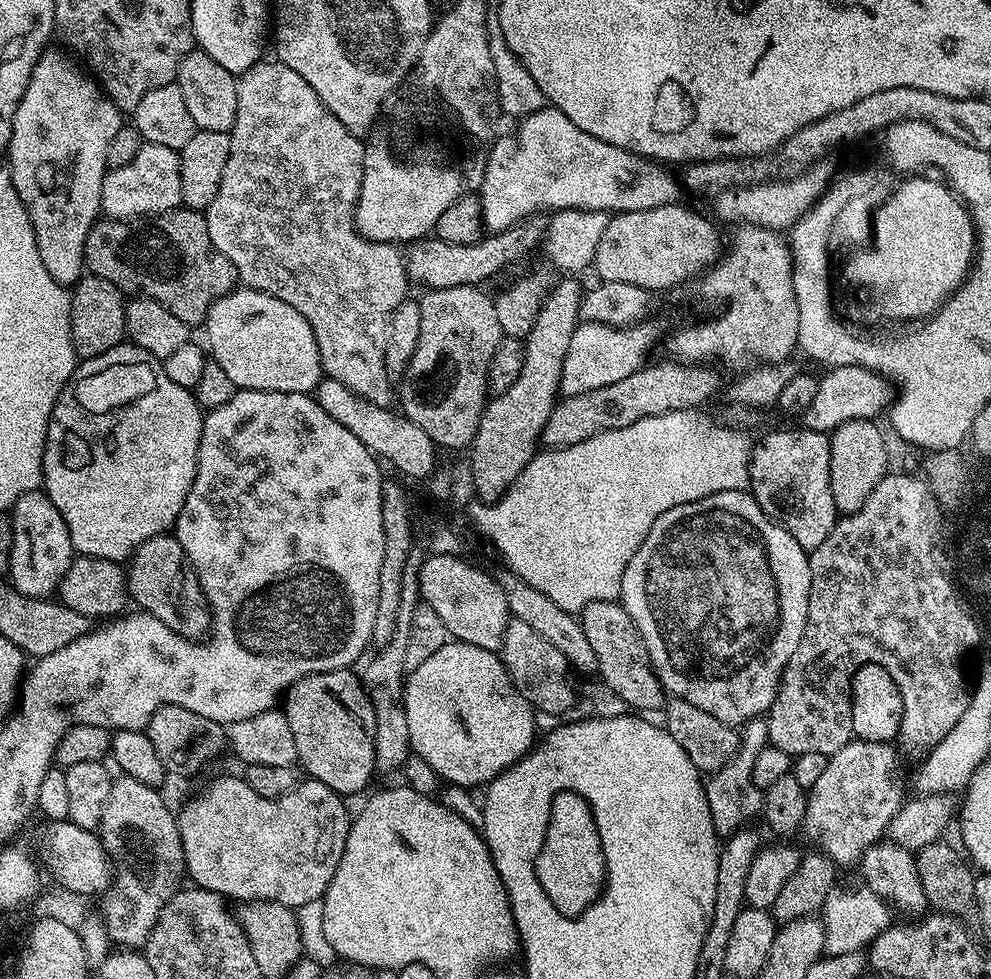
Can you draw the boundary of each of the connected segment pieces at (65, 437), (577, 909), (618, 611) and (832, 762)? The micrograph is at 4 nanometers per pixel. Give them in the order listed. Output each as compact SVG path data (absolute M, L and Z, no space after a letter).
M125 342L106 354L81 359L71 369L44 439L42 488L58 506L79 555L124 562L142 542L175 529L186 494L194 486L204 417L195 395L178 382L170 382L163 363L134 343Z
M560 791L552 799L551 812L548 818L546 836L542 850L535 862L535 874L539 884L546 891L546 896L564 917L574 918L599 899L603 891L605 878L605 856L602 854L601 838L597 824L594 822L593 812L589 804L574 791Z
M595 600L594 602L583 605L579 610L581 612L578 612L578 619L582 630L586 630L586 639L590 641L590 646L593 648L596 657L598 657L599 679L604 679L605 686L622 703L629 704L632 707L629 709L635 710L640 714L652 714L648 712L659 713L666 703L666 693L656 676L652 659L646 650L646 642L623 604L614 600Z
M853 738L836 753L828 756L826 771L819 776L818 782L814 782L812 788L807 789L808 805L806 806L806 814L804 815L802 825L802 836L805 836L812 843L812 846L815 846L819 851L823 852L825 856L829 856L838 866L844 866L844 864L852 864L852 866L859 865L862 854L871 844L877 843L885 835L890 824L890 818L894 818L894 814L898 814L898 810L904 805L906 793L904 793L904 780L900 777L899 772L900 760L896 757L897 749L895 747L892 749L892 747L893 745L891 743L879 744L878 742L866 742L865 740Z

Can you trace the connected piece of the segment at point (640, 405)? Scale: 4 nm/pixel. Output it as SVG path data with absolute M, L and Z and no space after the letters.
M672 358L665 361L665 364L649 363L630 374L630 378L621 378L618 382L598 386L596 390L577 396L563 397L550 414L550 418L546 418L543 443L548 448L574 446L578 442L584 442L586 438L594 438L594 434L604 432L608 428L630 426L642 418L674 410L699 409L715 394L716 387L720 384L719 374L712 369L715 367L705 366L700 362L685 364Z

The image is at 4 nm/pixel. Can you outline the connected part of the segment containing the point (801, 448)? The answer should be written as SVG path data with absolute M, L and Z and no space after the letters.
M803 426L766 433L752 445L748 483L761 510L782 525L805 552L810 554L826 542L838 513L834 494L830 494L830 442L825 433Z

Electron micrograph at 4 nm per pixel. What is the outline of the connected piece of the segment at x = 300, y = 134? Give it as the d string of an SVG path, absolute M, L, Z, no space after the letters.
M271 63L256 64L239 77L238 114L230 133L230 158L226 158L226 166L222 170L222 186L218 186L218 194L214 194L214 202L210 202L206 210L210 242L214 242L214 246L222 250L222 254L226 254L226 258L230 258L230 262L236 267L241 285L265 292L274 298L282 298L282 302L294 306L294 310L298 310L298 314L302 314L306 322L310 322L310 330L314 330L314 338L318 342L320 366L327 379L342 382L342 386L346 386L354 394L366 398L372 404L387 408L394 400L394 384L384 361L388 345L388 323L393 310L409 295L410 287L408 271L404 265L404 252L395 244L365 240L356 231L356 203L362 186L365 141L357 133L346 130L346 126L342 126L342 122L338 122L338 118L334 118L334 114L330 114L330 110L322 106L318 94L310 90L310 82L306 82L302 74L290 70L290 66L285 64Z

